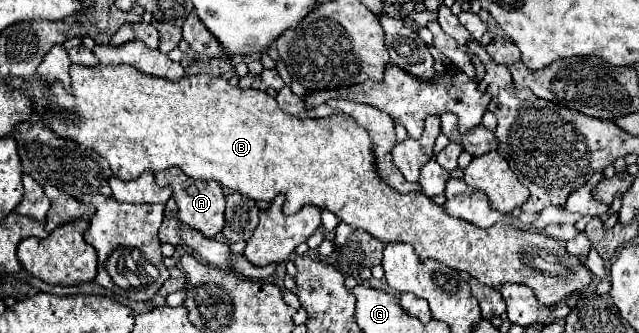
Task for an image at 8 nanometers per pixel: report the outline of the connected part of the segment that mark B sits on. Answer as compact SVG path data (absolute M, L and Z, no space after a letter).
M70 65L72 77L72 95L60 83L46 83L38 75L34 81L22 81L20 91L28 93L32 99L36 123L50 129L62 139L86 145L94 153L102 155L110 163L114 177L122 181L136 179L144 171L162 171L168 167L182 169L188 177L194 179L214 179L222 187L238 191L254 201L272 201L278 193L286 195L284 213L294 215L304 205L314 205L320 209L332 211L340 221L364 229L382 243L402 241L414 247L416 255L424 259L436 259L438 263L448 265L456 271L466 271L484 285L500 287L504 283L522 283L528 285L534 295L544 305L554 305L570 293L592 281L584 263L568 255L564 243L540 231L524 231L516 227L494 225L490 229L478 229L458 217L450 217L442 205L436 205L422 191L414 193L396 193L392 187L382 183L382 177L376 171L376 161L372 153L372 141L366 129L358 127L352 117L344 113L334 113L324 119L294 117L284 113L276 99L266 91L258 89L240 89L230 85L222 77L210 75L192 75L182 77L180 81L158 79L146 73L136 71L128 65Z

